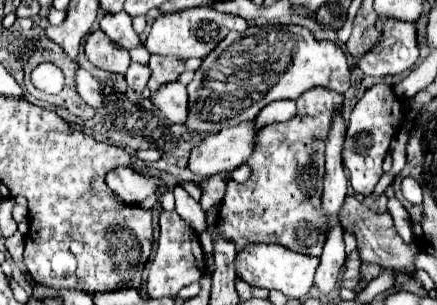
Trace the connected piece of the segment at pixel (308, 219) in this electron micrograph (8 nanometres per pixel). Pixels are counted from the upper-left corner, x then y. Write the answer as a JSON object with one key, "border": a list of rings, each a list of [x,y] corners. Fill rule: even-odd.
{"border":[[[312,88],[298,98],[298,114],[292,120],[270,124],[258,132],[254,152],[246,162],[252,170],[252,176],[244,184],[228,182],[226,196],[216,218],[222,238],[234,242],[236,252],[248,244],[264,242],[280,244],[298,254],[322,254],[328,226],[328,218],[322,212],[324,142],[334,110],[342,102],[344,96],[334,90]]]}

